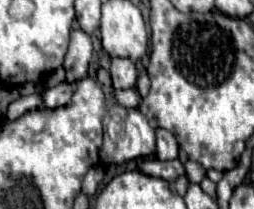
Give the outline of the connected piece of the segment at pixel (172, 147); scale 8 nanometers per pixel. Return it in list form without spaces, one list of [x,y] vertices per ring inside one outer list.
[[[157,130],[157,150],[159,160],[175,160],[179,154],[179,144],[169,130]]]

